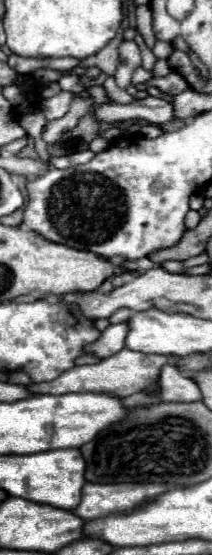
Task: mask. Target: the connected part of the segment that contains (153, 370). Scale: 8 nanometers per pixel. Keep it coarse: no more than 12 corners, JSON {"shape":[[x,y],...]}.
{"shape":[[134,350],[74,366],[32,394],[156,390],[166,356]]}

